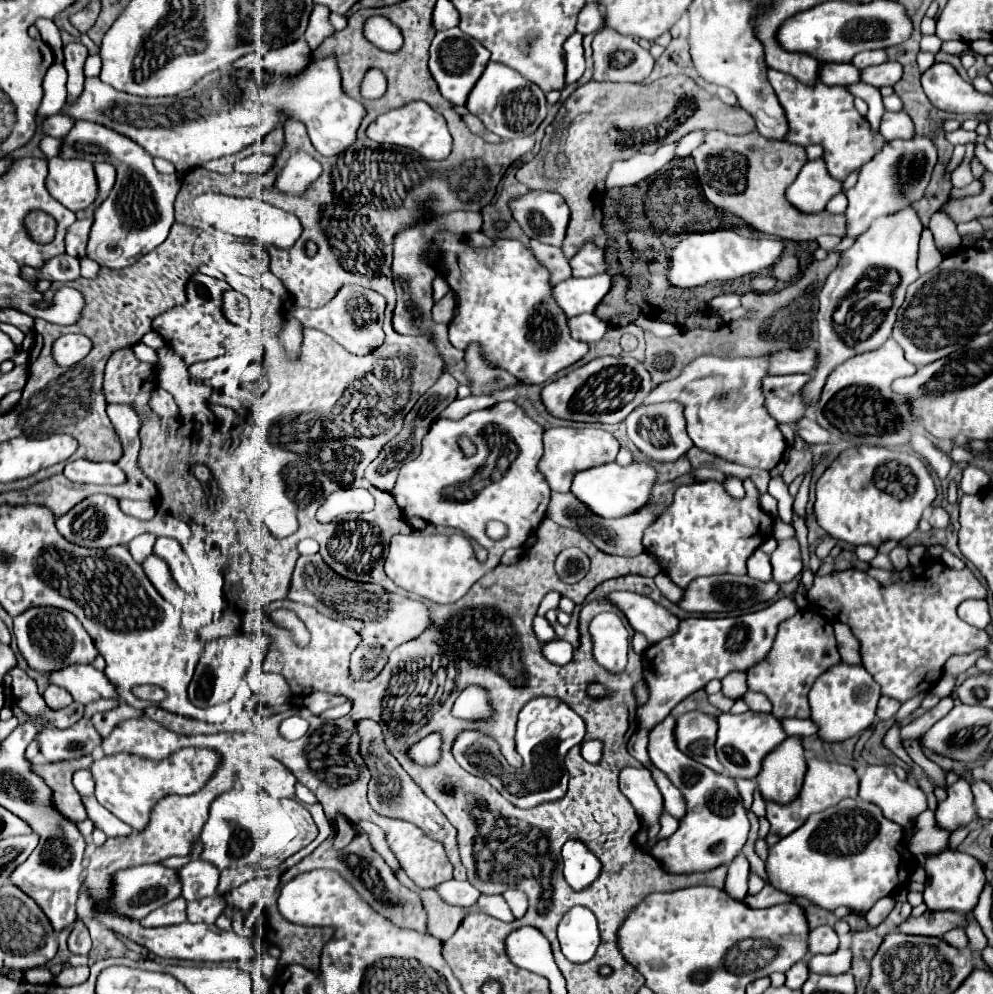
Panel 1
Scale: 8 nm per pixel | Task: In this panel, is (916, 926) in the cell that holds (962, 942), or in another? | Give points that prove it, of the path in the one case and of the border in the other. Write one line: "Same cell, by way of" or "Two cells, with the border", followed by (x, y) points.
Two cells, with the border (942, 937), (944, 934), (947, 934), (950, 930), (955, 930), (956, 928), (965, 929)

